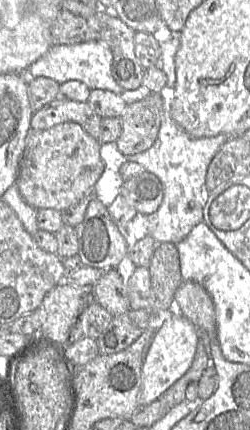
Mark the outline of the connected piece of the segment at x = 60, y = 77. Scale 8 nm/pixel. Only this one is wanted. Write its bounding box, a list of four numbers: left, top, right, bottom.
[26,41,124,95]

